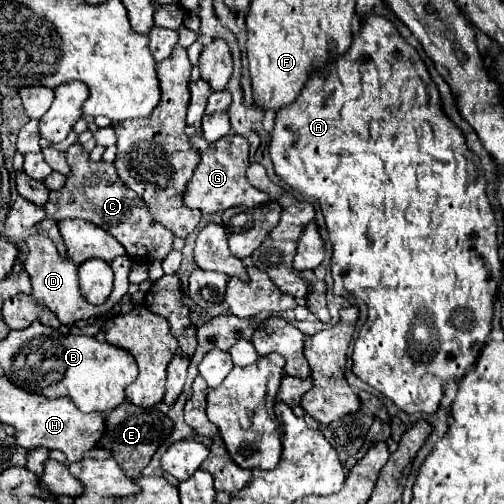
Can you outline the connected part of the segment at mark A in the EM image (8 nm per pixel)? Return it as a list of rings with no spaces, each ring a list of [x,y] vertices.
[[[369,15],[363,25],[359,37],[353,39],[351,49],[339,57],[329,61],[329,65],[321,67],[311,75],[299,99],[279,115],[275,115],[275,127],[271,133],[269,155],[275,165],[275,173],[279,179],[289,185],[295,193],[307,195],[315,199],[325,217],[329,241],[333,245],[331,257],[331,275],[333,275],[333,293],[335,295],[355,295],[367,301],[367,321],[363,323],[359,337],[353,349],[353,373],[375,387],[387,399],[391,399],[405,413],[425,413],[433,415],[439,409],[443,387],[451,379],[463,379],[467,369],[477,361],[481,349],[489,341],[491,323],[493,323],[493,301],[497,293],[497,283],[501,281],[501,261],[499,261],[499,245],[497,245],[497,221],[491,211],[491,205],[485,197],[485,179],[477,173],[475,161],[477,157],[467,149],[463,133],[445,117],[441,109],[441,99],[435,83],[429,77],[425,63],[419,59],[417,51],[399,35],[395,25],[379,15]]]

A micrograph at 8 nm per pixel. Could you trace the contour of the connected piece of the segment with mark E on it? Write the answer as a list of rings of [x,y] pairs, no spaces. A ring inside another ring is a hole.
[[[123,401],[119,407],[115,407],[113,411],[109,411],[105,415],[105,433],[99,439],[97,447],[107,449],[117,459],[119,467],[125,471],[125,475],[129,479],[137,479],[141,475],[141,471],[147,467],[153,453],[157,451],[165,433],[169,435],[171,429],[173,429],[171,419],[167,415],[163,415],[161,411],[157,411],[155,407],[145,409],[145,407],[137,407],[129,401]]]

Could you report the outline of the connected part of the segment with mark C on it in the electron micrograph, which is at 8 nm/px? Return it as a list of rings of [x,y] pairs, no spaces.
[[[77,143],[71,145],[65,155],[71,173],[67,175],[67,183],[63,189],[49,193],[49,201],[45,205],[47,219],[53,221],[61,221],[67,217],[87,219],[97,227],[109,231],[127,249],[133,261],[151,263],[155,259],[165,259],[173,245],[173,233],[149,217],[145,203],[117,177],[115,165],[105,161],[99,163],[89,161],[89,155]]]

